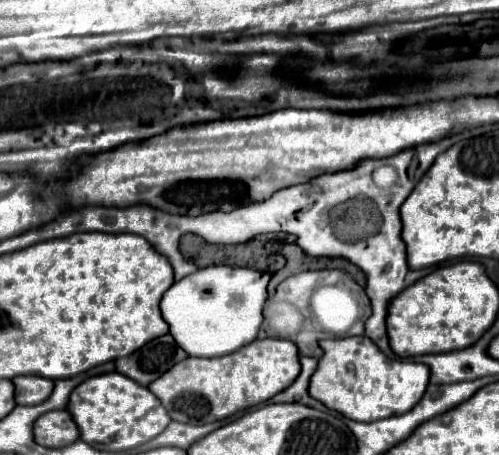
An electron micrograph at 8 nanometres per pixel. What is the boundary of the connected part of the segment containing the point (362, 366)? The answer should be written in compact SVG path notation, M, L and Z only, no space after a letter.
M349 336L319 342L323 356L309 380L309 396L357 422L405 414L419 402L429 382L427 366L402 359L389 359L367 336Z

